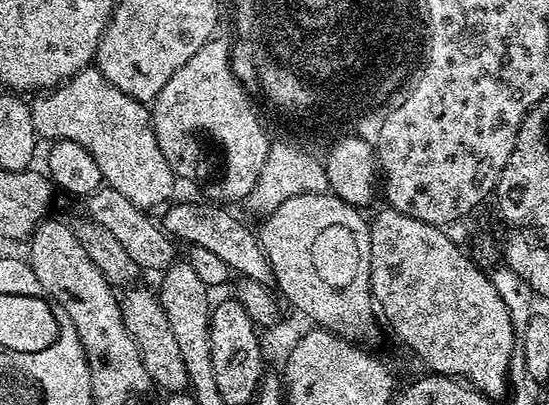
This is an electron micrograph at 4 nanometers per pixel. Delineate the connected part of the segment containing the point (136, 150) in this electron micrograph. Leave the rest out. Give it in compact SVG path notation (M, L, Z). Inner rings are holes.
M97 67L83 68L71 80L35 100L38 101L32 104L32 122L39 137L46 142L80 142L96 158L103 181L124 194L128 202L151 210L161 209L175 199L176 177L156 142L151 109L124 94L124 90L116 90L98 73Z

